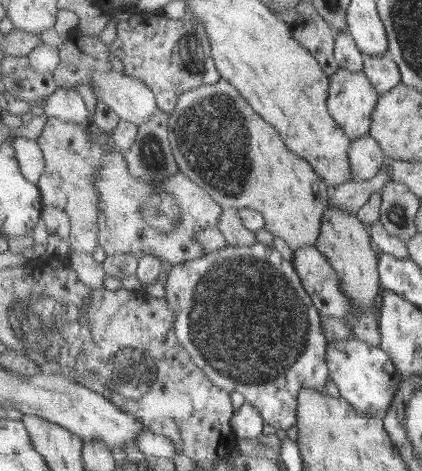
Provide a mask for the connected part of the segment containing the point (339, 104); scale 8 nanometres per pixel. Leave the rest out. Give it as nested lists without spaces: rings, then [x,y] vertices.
[[[340,68],[339,72],[331,76],[329,90],[328,111],[330,115],[340,124],[340,129],[354,141],[371,134],[372,114],[377,107],[379,94],[372,81],[363,72],[352,72]]]

